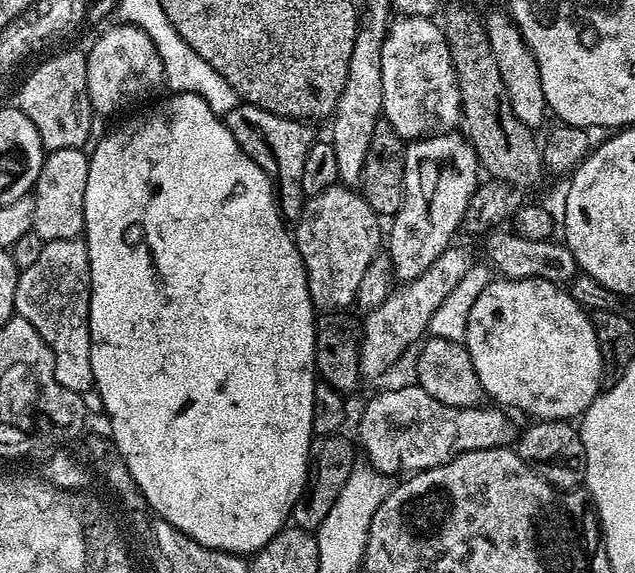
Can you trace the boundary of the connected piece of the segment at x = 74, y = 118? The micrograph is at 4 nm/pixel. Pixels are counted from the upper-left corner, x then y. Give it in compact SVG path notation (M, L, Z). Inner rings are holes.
M84 51L79 55L63 54L63 59L57 57L57 61L36 72L32 81L18 90L24 94L24 105L19 110L32 122L34 129L38 129L45 152L83 148L92 135L94 112L86 85L87 64L88 56Z

